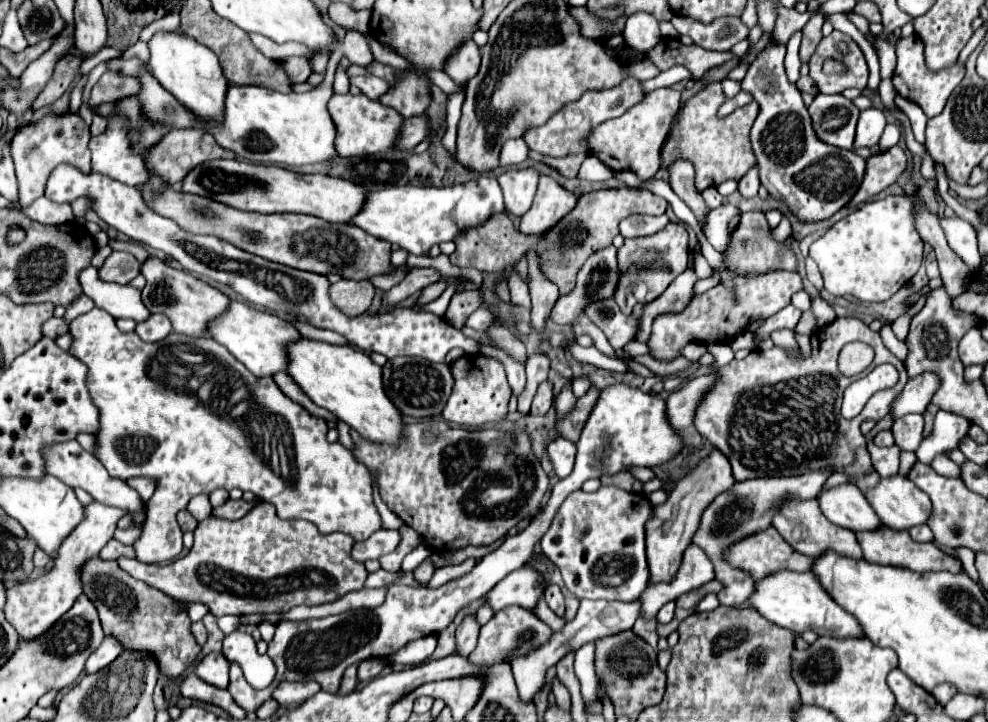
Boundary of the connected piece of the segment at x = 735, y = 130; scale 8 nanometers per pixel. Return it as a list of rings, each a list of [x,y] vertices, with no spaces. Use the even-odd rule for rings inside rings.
[[[720,82],[708,84],[702,92],[694,94],[684,108],[679,110],[671,125],[671,135],[667,143],[662,148],[664,167],[673,162],[673,157],[681,154],[681,157],[694,162],[696,168],[696,188],[702,192],[704,188],[718,186],[724,180],[740,180],[750,166],[756,164],[756,156],[752,154],[750,148],[750,126],[758,114],[756,102],[736,108],[732,114],[720,118],[718,108],[724,104],[724,92]]]

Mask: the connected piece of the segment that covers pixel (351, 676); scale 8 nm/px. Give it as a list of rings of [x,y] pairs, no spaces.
[[[350,666],[350,668],[344,672],[344,678],[342,678],[342,684],[340,684],[338,694],[350,694],[350,692],[356,688],[356,682],[358,682],[356,666]]]

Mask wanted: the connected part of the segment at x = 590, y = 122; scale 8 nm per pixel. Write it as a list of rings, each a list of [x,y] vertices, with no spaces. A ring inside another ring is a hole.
[[[626,78],[620,86],[616,86],[612,90],[588,90],[588,92],[584,92],[584,96],[580,100],[564,106],[564,110],[554,114],[544,126],[526,130],[524,140],[528,142],[528,146],[534,152],[552,156],[552,158],[584,154],[584,152],[588,152],[588,136],[596,126],[600,126],[606,120],[622,116],[630,106],[638,104],[642,98],[644,98],[644,92],[640,88],[640,82],[634,78]]]

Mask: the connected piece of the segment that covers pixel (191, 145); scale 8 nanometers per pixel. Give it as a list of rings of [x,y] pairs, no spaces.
[[[184,128],[184,130],[172,130],[150,150],[146,158],[146,168],[160,174],[166,182],[176,184],[176,182],[182,182],[194,166],[200,166],[202,162],[218,160],[218,158],[236,158],[236,154],[232,154],[232,150],[222,150],[222,146],[218,146],[212,134],[206,134],[204,130],[198,130],[198,128]]]

